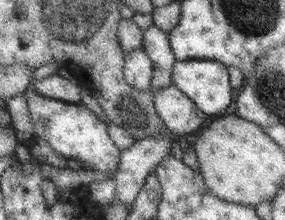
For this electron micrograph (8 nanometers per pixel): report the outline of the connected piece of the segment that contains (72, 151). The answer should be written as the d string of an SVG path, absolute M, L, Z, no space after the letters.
M35 87L28 89L24 93L24 97L31 114L34 138L46 140L52 150L61 157L74 159L80 164L86 163L100 173L115 174L120 169L123 150L112 139L111 133L108 131L109 126L100 121L90 109L80 102L72 103L42 96Z

